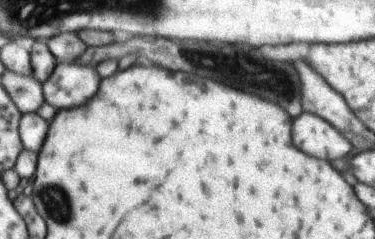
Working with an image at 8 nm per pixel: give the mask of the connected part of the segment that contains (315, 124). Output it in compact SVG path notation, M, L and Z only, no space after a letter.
M303 111L294 118L293 126L294 144L298 144L298 148L310 156L318 156L322 160L338 160L353 152L348 138L313 113Z

